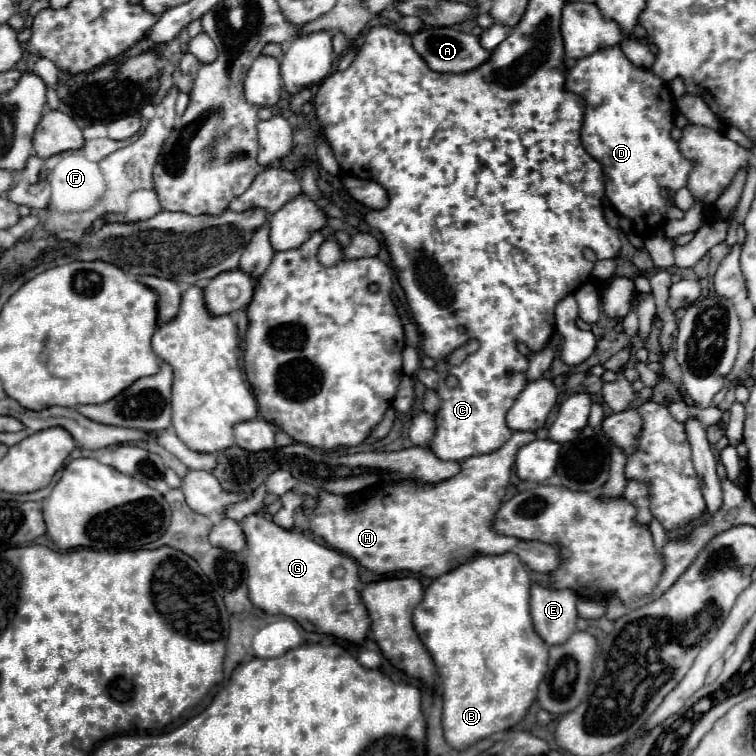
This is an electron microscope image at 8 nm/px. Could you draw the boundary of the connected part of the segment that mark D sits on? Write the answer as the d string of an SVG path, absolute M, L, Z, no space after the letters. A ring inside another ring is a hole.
M617 44L615 48L601 48L599 52L577 60L577 64L567 70L567 90L583 96L587 102L581 140L587 152L603 166L605 196L613 204L615 212L631 222L639 238L655 236L655 232L667 222L667 210L673 202L671 194L675 194L687 184L689 172L695 166L695 162L691 162L679 152L679 144L671 138L675 100L669 90L669 84L659 80L659 76L655 76L651 70L637 68L633 62L629 62L621 46ZM661 190L667 190L669 196L661 196Z

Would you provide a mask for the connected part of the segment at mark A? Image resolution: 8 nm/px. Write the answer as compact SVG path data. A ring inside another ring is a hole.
M423 28L413 36L413 48L435 72L463 74L489 58L477 36L455 28Z

